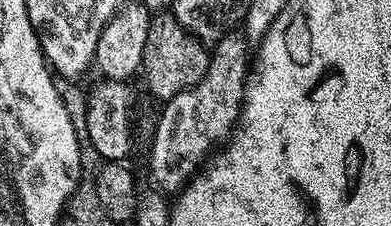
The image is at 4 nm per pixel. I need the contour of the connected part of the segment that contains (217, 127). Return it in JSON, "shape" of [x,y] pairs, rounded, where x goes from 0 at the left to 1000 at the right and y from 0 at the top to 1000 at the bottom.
{"shape":[[[596,133],[581,159],[555,177],[540,217],[527,327],[496,381],[465,398],[417,465],[409,518],[399,531],[399,588],[389,602],[389,699],[384,743],[389,796],[412,854],[458,854],[460,836],[501,770],[514,726],[558,642],[565,642],[593,588],[604,527],[614,513],[614,465],[624,456],[624,358],[639,314],[637,181],[611,137]]]}

